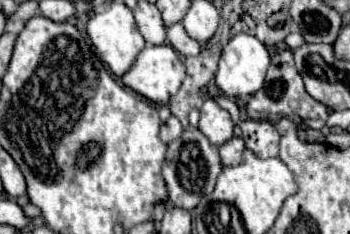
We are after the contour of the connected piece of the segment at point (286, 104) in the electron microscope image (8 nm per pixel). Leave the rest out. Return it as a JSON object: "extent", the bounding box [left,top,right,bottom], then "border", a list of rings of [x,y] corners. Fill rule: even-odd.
{"extent":[247,49,327,129],"border":[[[289,49],[277,51],[271,57],[271,65],[267,71],[267,79],[261,91],[257,91],[249,103],[247,103],[247,115],[251,119],[263,119],[263,117],[271,117],[271,115],[279,115],[279,117],[299,117],[307,127],[311,129],[323,129],[327,123],[327,107],[319,101],[315,101],[303,85],[303,79],[299,77],[295,63],[293,63],[293,53]]]}

